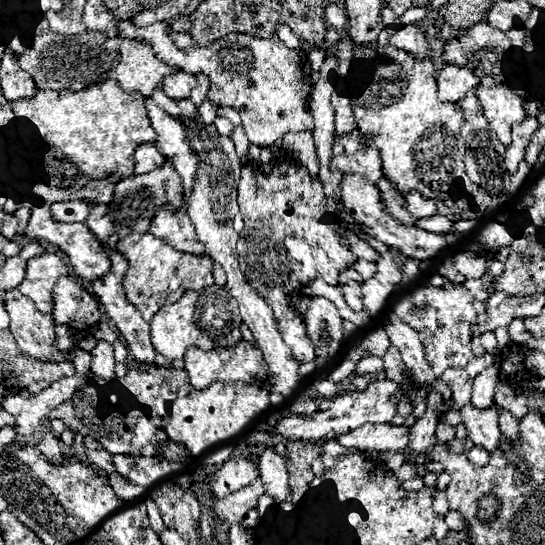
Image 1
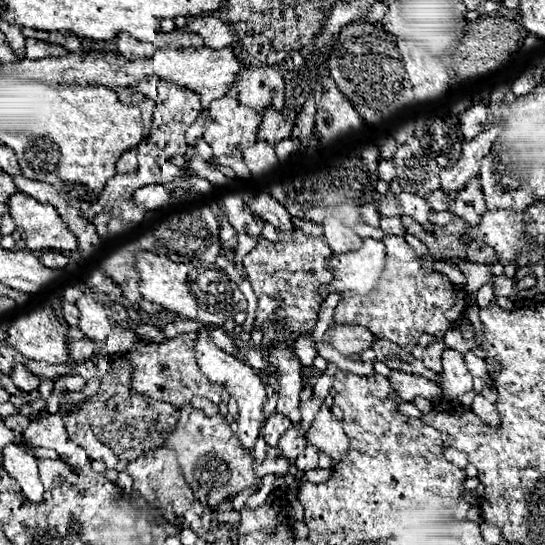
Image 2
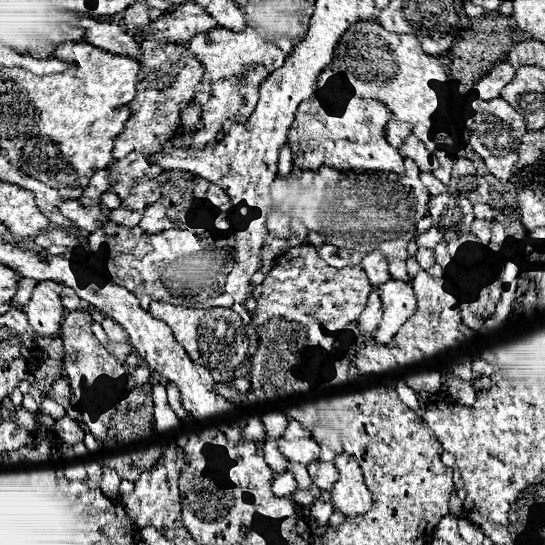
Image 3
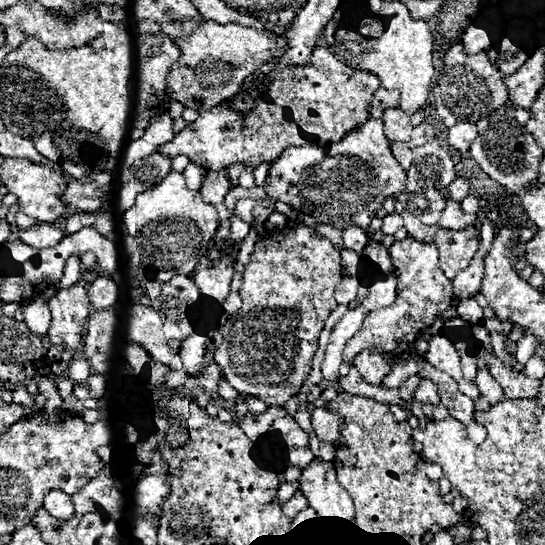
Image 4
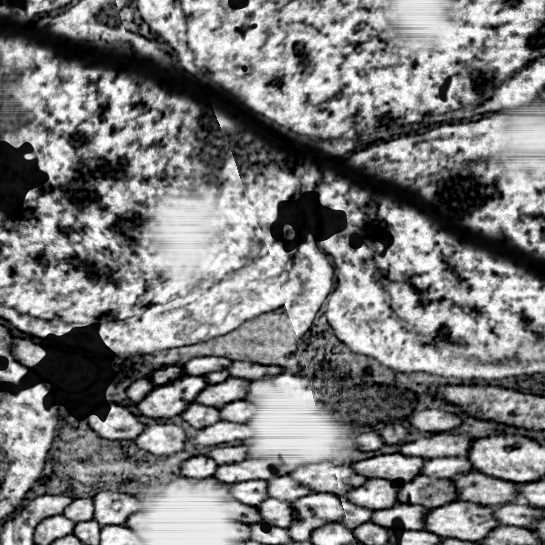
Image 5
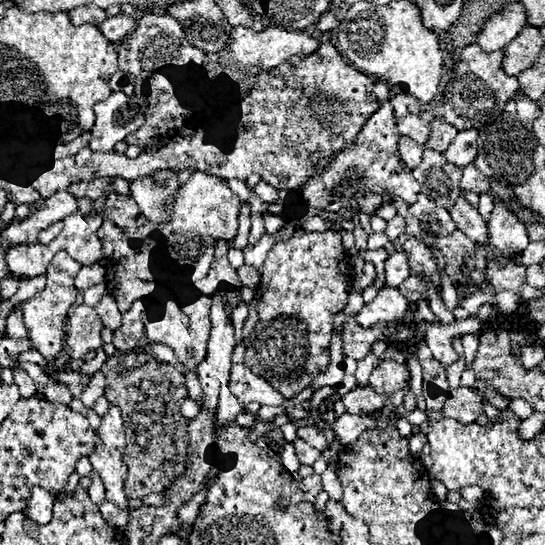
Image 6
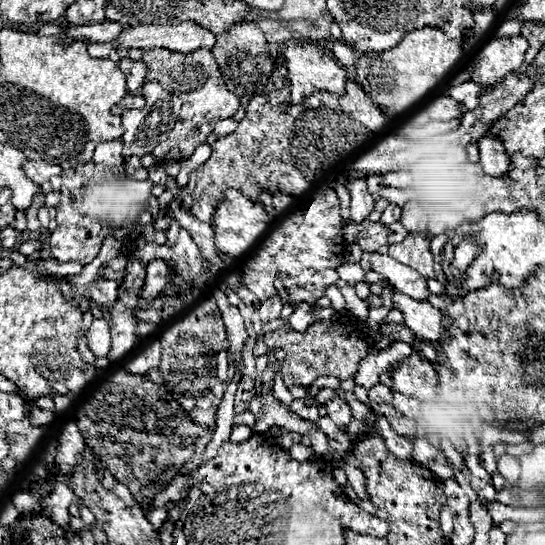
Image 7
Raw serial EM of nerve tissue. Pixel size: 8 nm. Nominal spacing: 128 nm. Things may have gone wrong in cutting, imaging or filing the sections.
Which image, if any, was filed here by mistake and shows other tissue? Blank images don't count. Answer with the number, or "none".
5

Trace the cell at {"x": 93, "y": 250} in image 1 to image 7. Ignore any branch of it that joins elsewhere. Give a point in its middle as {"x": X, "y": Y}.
{"x": 3, "y": 160}

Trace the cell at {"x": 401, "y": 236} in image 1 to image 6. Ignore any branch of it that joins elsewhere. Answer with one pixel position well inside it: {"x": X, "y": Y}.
{"x": 312, "y": 104}

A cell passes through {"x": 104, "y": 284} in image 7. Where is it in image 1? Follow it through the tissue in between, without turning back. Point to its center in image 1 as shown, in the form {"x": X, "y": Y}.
{"x": 72, "y": 306}

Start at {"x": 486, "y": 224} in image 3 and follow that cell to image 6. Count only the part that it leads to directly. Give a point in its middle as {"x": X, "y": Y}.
{"x": 472, "y": 179}

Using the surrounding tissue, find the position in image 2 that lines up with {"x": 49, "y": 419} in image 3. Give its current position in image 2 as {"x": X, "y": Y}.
{"x": 18, "y": 397}

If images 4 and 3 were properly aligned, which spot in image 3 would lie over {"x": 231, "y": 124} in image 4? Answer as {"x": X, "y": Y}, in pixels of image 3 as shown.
{"x": 263, "y": 142}

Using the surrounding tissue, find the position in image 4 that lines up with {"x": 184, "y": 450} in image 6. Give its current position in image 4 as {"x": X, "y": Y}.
{"x": 154, "y": 455}

